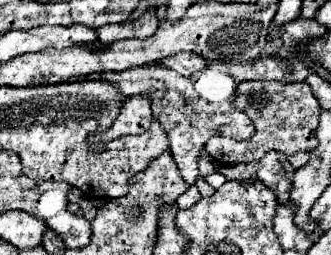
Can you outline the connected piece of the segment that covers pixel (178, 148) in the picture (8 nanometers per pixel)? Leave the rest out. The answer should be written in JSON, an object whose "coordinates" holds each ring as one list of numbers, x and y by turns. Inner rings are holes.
{"coordinates":[[268,56,268,58,258,58,254,62,246,64,230,64,222,66,220,64,208,64,204,70,196,72,190,78,184,78,176,74,174,70,160,68,156,64,148,66,138,66,130,68,124,72,104,72,100,76,88,76,90,80,108,80,110,84,118,86,124,96,148,96,152,100,152,110,156,112,156,118,160,120,162,128,166,130,170,138,170,154,180,170,180,176,188,186,194,186,196,180,200,178,198,170,198,158,204,150,204,144,212,136,228,136,236,140,248,140,254,136,254,124,248,120,242,112,234,107,234,97,228,97,228,76,234,78,236,84,244,80,278,80,278,82,302,82,310,74,308,68,304,68,302,62,292,60,288,64,288,58,280,56],[286,68,292,68,286,72]]}

